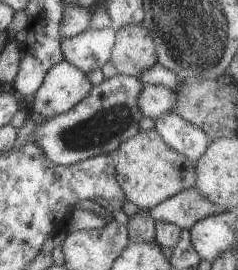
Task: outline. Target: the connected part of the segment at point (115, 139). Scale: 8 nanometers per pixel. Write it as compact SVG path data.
M118 74L102 79L99 85L94 85L89 93L70 110L49 119L36 119L35 128L30 135L31 142L36 143L44 156L57 165L71 165L96 155L114 155L121 142L132 138L140 130L138 120L142 114L137 105L137 96L143 86L136 77L130 75Z

